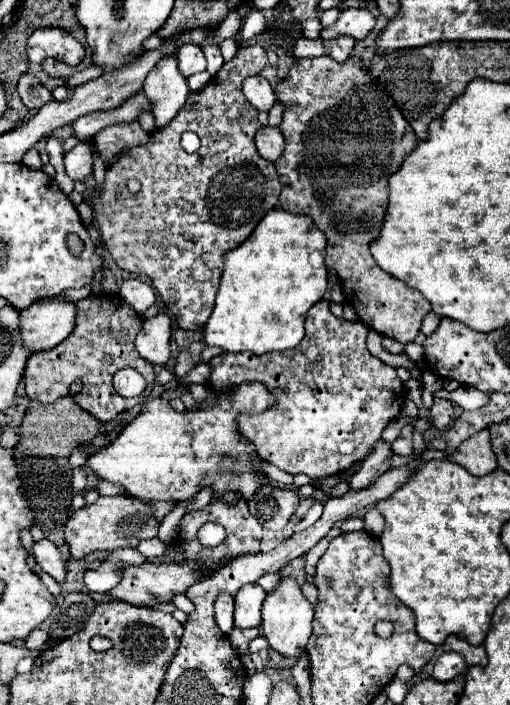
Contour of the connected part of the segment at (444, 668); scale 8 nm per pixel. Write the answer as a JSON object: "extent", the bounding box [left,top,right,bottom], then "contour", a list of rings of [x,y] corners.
{"extent":[432,652,468,682],"contour":[[[444,652],[444,654],[436,660],[432,676],[434,676],[438,682],[450,682],[450,680],[454,680],[456,676],[460,676],[466,668],[468,668],[468,666],[466,666],[464,658],[460,658],[460,654]]]}

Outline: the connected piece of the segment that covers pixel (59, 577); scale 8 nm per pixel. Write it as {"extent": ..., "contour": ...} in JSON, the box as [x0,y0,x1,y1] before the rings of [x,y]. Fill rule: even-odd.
{"extent":[32,538,66,582],"contour":[[[42,538],[42,540],[34,542],[32,552],[34,552],[36,564],[38,564],[40,570],[44,570],[46,574],[50,574],[56,582],[62,582],[64,580],[66,570],[64,570],[60,552],[58,552],[58,548],[48,538]]]}

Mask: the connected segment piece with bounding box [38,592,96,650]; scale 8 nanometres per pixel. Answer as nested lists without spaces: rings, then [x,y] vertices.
[[[70,592],[70,594],[66,594],[64,604],[60,608],[60,616],[56,616],[54,622],[50,624],[48,640],[38,650],[44,650],[50,644],[54,644],[56,640],[64,640],[64,638],[80,632],[84,628],[84,622],[92,616],[94,608],[96,608],[96,602],[86,592]]]

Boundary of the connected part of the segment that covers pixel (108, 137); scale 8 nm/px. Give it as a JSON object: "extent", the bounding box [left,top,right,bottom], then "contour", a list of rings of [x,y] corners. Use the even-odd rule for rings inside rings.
{"extent":[94,122,148,162],"contour":[[[138,122],[122,124],[122,126],[108,126],[102,128],[94,136],[94,144],[102,156],[104,162],[110,162],[114,154],[118,154],[122,148],[134,148],[148,142],[148,134],[140,128]]]}

